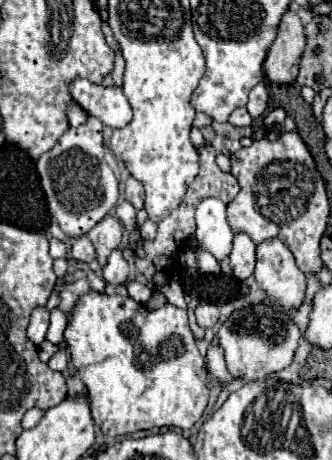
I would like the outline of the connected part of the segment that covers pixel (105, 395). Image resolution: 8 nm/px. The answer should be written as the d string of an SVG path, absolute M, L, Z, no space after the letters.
M86 293L72 309L72 321L64 331L70 357L78 369L92 403L92 419L104 435L122 437L144 429L174 427L188 431L204 413L208 403L208 371L194 335L188 327L188 315L170 303L150 311L144 305L122 295Z

